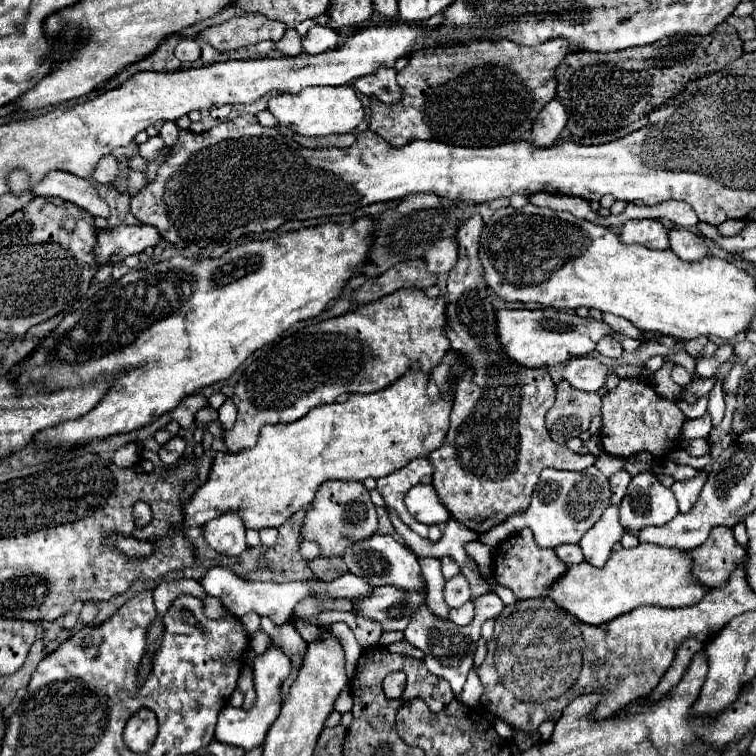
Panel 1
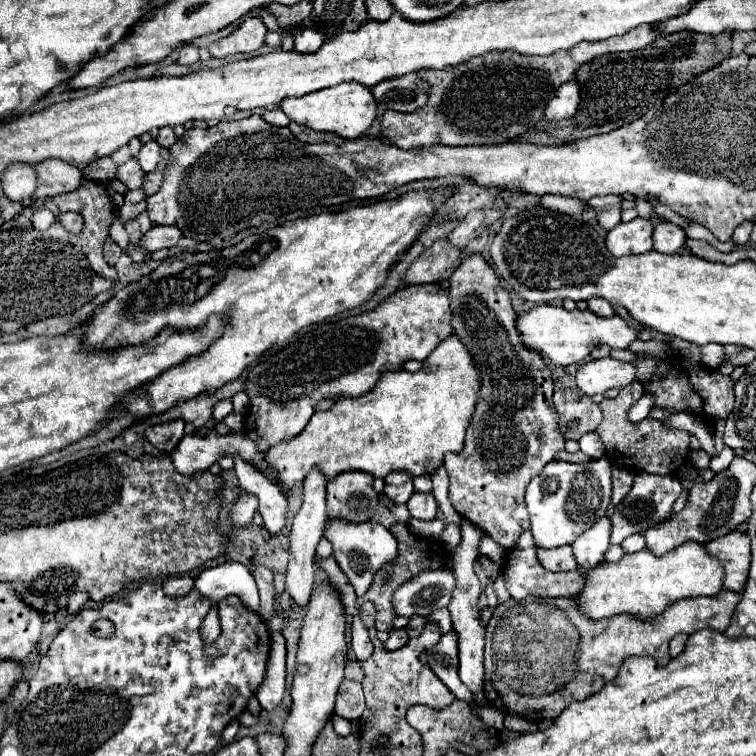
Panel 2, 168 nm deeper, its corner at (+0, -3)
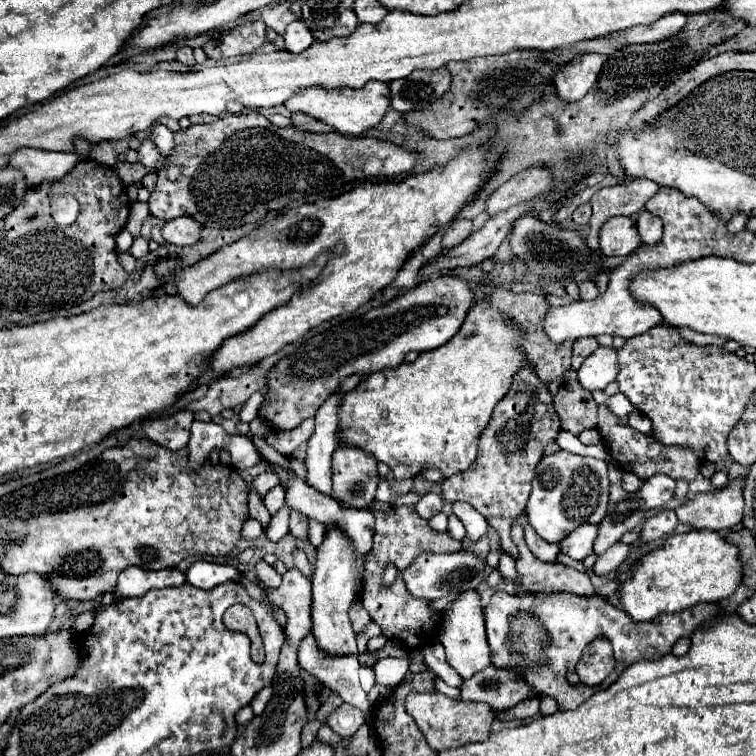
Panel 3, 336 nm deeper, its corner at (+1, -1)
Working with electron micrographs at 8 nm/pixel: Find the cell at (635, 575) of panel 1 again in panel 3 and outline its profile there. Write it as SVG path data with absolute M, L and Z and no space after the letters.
M690 530L686 534L668 536L660 548L644 554L638 560L636 570L624 582L618 582L616 594L622 604L622 610L632 620L648 622L662 612L680 612L684 608L690 608L690 606L696 606L702 602L720 602L720 600L728 598L740 584L742 584L742 566L738 560L738 548L734 544L726 542L718 532Z

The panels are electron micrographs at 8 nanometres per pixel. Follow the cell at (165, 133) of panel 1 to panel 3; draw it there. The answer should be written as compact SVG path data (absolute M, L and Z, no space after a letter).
M156 124L156 126L152 128L150 138L152 138L152 142L158 146L158 150L160 150L162 156L168 156L168 154L172 152L172 148L174 148L174 134L172 134L166 126Z

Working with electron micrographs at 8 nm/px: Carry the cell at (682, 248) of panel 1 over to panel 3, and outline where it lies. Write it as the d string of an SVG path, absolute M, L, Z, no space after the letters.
M644 212L644 214L640 214L640 218L636 220L636 226L638 226L638 230L640 230L640 236L642 236L642 242L644 242L644 244L654 246L656 242L660 242L662 232L664 232L664 224L660 222L660 218L656 218L656 216L650 214L650 212Z

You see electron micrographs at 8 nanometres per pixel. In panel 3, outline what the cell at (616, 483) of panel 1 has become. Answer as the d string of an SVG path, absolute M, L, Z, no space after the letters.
M628 472L622 474L622 488L624 488L626 492L634 492L634 490L638 490L640 486L642 486L642 480L636 478L636 474L628 474Z

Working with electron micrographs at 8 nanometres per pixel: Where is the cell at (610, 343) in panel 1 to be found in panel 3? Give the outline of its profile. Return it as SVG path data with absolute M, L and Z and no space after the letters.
M584 338L580 342L574 344L574 352L572 352L572 368L578 370L582 366L582 362L586 360L586 356L590 356L600 344L596 342L596 338Z

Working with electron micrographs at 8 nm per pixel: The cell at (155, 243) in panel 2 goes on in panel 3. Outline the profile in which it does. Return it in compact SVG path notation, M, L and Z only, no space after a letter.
M174 218L164 224L162 238L174 246L190 246L198 242L200 230L202 226L194 218Z

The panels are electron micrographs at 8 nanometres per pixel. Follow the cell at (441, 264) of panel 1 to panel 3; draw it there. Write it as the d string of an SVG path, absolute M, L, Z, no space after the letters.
M544 168L524 170L488 196L484 212L488 216L496 216L512 206L518 206L520 202L528 202L534 196L546 192L550 188L550 182L552 182L552 176Z

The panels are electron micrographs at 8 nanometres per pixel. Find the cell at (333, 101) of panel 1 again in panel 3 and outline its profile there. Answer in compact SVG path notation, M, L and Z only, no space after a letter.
M368 82L362 88L344 88L344 90L324 90L322 86L310 86L308 90L300 90L284 102L290 112L308 114L324 124L330 124L336 132L344 136L360 136L362 132L374 128L390 106L390 90L384 82Z

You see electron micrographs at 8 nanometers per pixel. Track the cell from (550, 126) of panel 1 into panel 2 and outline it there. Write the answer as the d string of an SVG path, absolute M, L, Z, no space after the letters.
M571 78L561 88L557 88L555 96L549 100L547 110L545 110L545 118L549 122L559 122L563 118L571 118L577 112L579 102L581 102L579 82L575 78Z

